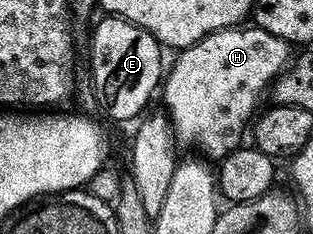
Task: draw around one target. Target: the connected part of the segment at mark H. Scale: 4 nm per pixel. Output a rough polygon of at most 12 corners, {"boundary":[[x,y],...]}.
{"boundary":[[260,27],[181,49],[160,85],[174,136],[221,162],[292,60]]}

